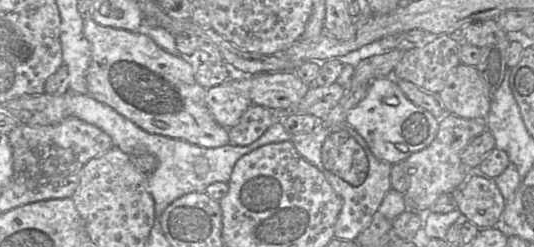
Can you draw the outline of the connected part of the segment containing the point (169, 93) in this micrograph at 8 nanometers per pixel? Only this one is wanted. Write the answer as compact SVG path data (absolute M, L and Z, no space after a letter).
M91 17L83 20L83 33L91 47L87 94L92 98L110 106L146 132L205 148L229 144L228 129L215 121L207 106L207 89L195 80L191 56L170 54L148 35L102 26Z

